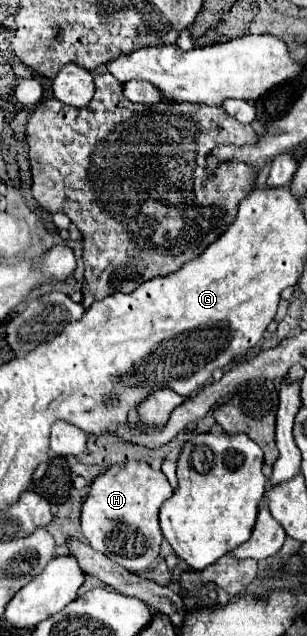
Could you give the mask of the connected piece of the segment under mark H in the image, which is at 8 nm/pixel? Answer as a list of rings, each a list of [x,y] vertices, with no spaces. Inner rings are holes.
[[[127,461],[121,465],[111,465],[91,483],[89,497],[83,503],[83,511],[81,511],[81,531],[89,541],[89,545],[101,551],[105,557],[109,557],[113,563],[121,565],[129,573],[145,571],[159,555],[159,545],[163,541],[163,533],[159,529],[159,507],[165,499],[171,497],[171,493],[173,489],[167,477],[163,475],[163,471],[153,469],[145,461]]]

